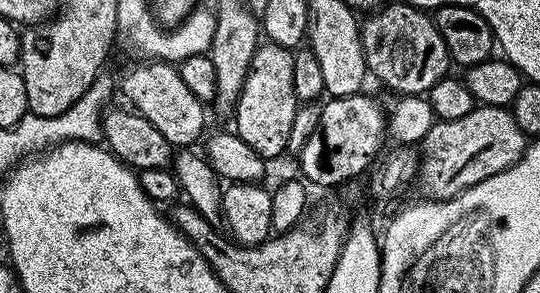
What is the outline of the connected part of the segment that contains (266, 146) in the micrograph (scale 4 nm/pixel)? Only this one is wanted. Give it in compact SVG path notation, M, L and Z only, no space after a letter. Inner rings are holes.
M270 43L260 44L259 50L253 55L253 63L249 63L249 71L245 75L243 87L261 87L263 89L263 101L238 101L233 114L234 132L239 134L257 155L264 159L270 157L284 156L289 139L289 127L295 118L295 110L299 108L301 102L293 91L293 59L292 50L273 45ZM271 83L271 89L265 89ZM241 103L275 103L275 117L265 117L257 115L255 111L247 109Z

